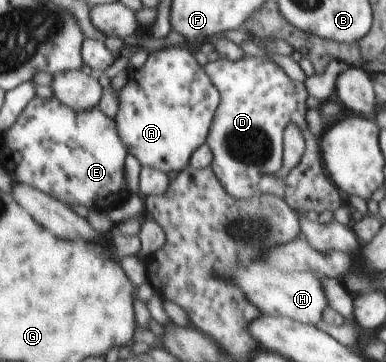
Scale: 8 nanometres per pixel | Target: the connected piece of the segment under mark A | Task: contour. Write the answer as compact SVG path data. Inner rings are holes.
M172 48L149 53L141 68L129 71L123 87L117 92L118 108L114 114L116 134L140 166L168 172L182 172L190 165L191 154L203 145L218 111L219 91L188 48Z

